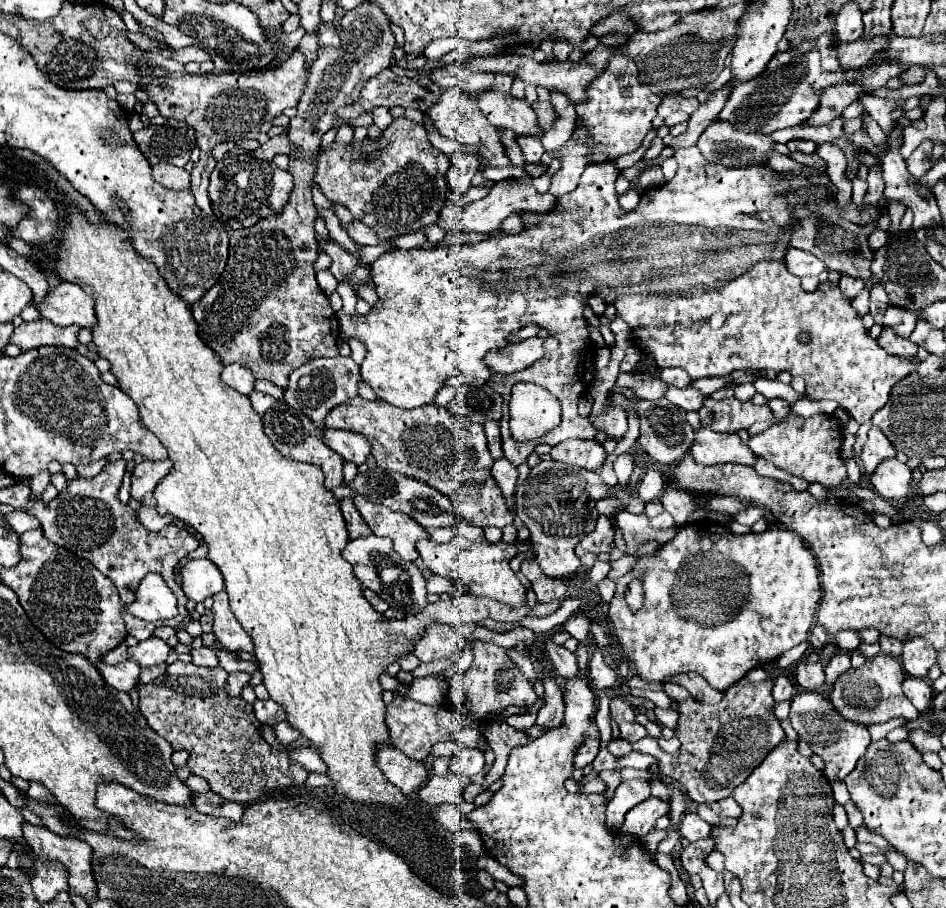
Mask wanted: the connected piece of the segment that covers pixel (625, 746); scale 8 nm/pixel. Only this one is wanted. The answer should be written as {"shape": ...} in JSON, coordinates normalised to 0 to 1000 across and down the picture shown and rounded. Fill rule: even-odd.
{"shape":[[[649,814],[644,817],[643,825],[649,833],[656,834],[668,827],[668,818],[658,814]]]}

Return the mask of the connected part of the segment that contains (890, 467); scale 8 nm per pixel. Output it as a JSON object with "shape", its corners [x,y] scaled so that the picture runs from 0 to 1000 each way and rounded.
{"shape":[[[937,506],[920,523],[920,532],[930,547],[939,552],[956,552],[964,539],[964,519],[949,506]]]}

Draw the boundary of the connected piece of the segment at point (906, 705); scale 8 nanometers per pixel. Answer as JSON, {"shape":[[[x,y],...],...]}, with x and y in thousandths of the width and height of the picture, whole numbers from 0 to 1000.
{"shape":[[[926,721],[915,726],[915,730],[907,737],[896,737],[892,743],[886,746],[882,752],[882,759],[877,763],[877,772],[886,781],[886,785],[903,796],[911,796],[915,801],[926,796],[937,796],[941,792],[953,790],[958,794],[968,794],[973,790],[970,783],[966,783],[964,774],[953,763],[953,752],[958,748],[953,730],[949,730],[943,721]]]}

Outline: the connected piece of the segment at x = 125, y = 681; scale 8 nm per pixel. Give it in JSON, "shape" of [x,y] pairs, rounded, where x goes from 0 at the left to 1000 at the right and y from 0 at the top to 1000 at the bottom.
{"shape":[[[133,726],[125,732],[112,732],[112,730],[104,730],[101,732],[104,739],[108,741],[108,746],[112,748],[112,752],[116,752],[118,757],[123,757],[125,761],[137,761],[140,757],[144,757],[146,746],[148,746],[148,735],[146,730]]]}

